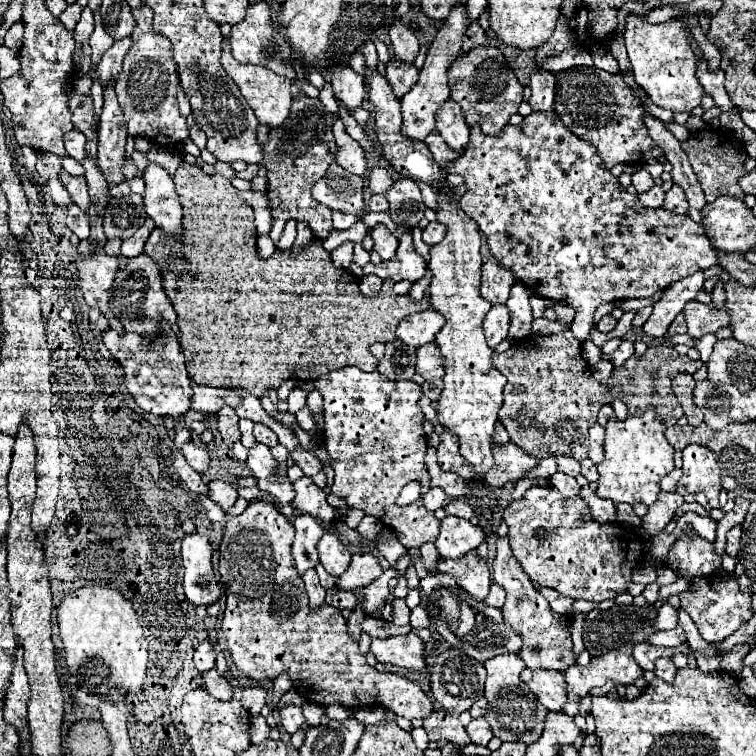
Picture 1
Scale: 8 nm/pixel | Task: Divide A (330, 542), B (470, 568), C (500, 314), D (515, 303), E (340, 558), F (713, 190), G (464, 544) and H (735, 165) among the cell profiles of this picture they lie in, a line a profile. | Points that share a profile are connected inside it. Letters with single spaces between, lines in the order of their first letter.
A E
B
C
D
F H
G

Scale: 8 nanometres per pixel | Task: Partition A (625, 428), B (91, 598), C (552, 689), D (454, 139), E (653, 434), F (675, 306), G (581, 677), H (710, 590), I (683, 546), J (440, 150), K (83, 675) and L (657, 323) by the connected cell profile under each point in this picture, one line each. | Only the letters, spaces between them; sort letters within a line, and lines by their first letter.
A E
B K
C
D
F L
G
H
I
J

